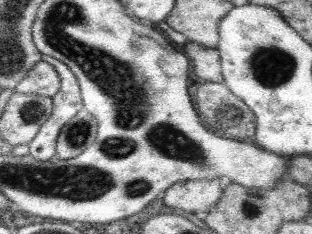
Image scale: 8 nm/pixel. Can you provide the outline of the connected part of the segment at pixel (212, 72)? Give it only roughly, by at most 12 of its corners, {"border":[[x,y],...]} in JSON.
{"border":[[187,41],[191,74],[200,82],[222,83],[217,48]]}

